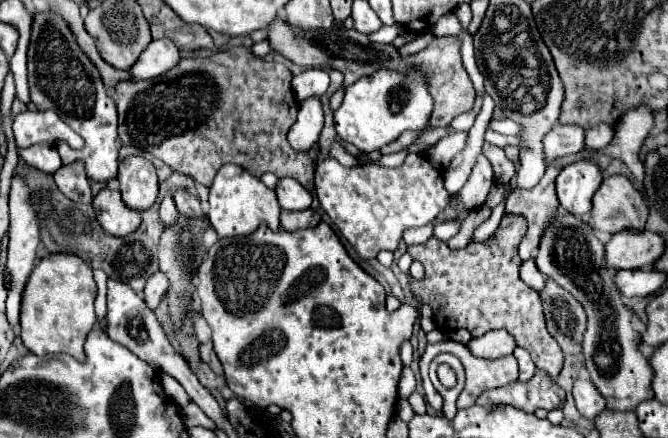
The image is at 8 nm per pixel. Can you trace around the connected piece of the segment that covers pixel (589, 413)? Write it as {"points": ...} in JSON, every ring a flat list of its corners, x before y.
{"points":[[575,380,573,398,577,410,585,418,595,418,599,412,605,410,605,398,599,394,599,390,593,386,591,380]]}

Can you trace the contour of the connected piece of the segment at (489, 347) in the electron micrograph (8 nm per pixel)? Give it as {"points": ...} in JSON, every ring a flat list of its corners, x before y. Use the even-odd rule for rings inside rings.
{"points":[[489,330,485,336,473,338,467,346,475,356,495,360,495,358,503,358,507,354,513,354,517,344,515,344,513,336,509,336,505,330]]}

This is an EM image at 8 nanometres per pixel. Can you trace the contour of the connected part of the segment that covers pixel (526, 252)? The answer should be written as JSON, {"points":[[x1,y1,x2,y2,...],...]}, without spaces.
{"points":[[551,162,545,170,541,182,533,188,533,192,511,192,505,202,505,214,517,214,527,220,527,232,519,244,521,260,531,260,535,256,535,248,539,248,539,236,543,224,551,216,555,216,559,202,555,192,555,178,561,172,557,162]]}

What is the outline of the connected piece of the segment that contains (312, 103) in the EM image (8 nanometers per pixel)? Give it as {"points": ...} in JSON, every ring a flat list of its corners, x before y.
{"points":[[309,98,299,104,297,122,291,126,287,140,295,150,311,150,323,128,323,108,319,98]]}

